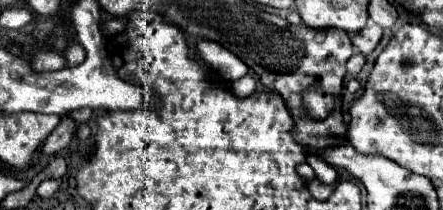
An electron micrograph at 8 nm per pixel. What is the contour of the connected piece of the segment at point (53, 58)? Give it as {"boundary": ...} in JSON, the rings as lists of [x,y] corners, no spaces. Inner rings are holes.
{"boundary":[[[41,51],[35,53],[31,59],[31,69],[33,71],[57,71],[67,65],[67,59],[57,53],[57,51]]]}

